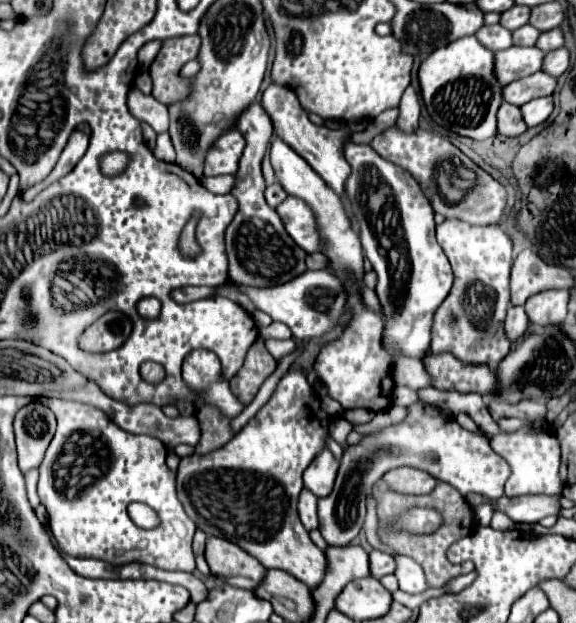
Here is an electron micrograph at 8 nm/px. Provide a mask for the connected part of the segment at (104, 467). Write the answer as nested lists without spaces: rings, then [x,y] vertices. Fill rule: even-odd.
[[[53,397],[51,401],[53,401],[51,409],[57,417],[57,433],[39,467],[41,477],[39,477],[37,493],[43,505],[45,501],[55,501],[55,505],[45,505],[45,509],[47,509],[49,525],[57,539],[57,545],[73,557],[95,557],[95,559],[105,559],[109,563],[145,561],[149,565],[157,565],[169,571],[187,571],[187,573],[195,571],[191,541],[197,525],[189,519],[189,515],[185,513],[177,497],[175,473],[165,465],[165,457],[167,457],[165,445],[155,437],[133,435],[119,429],[109,421],[105,413],[101,419],[101,413],[95,413],[93,405],[57,399],[57,397]],[[95,429],[101,429],[101,437],[105,439],[95,439]],[[131,501],[141,501],[141,503],[147,503],[151,509],[155,509],[159,517],[159,525],[153,529],[139,529],[127,515],[127,505]]]

